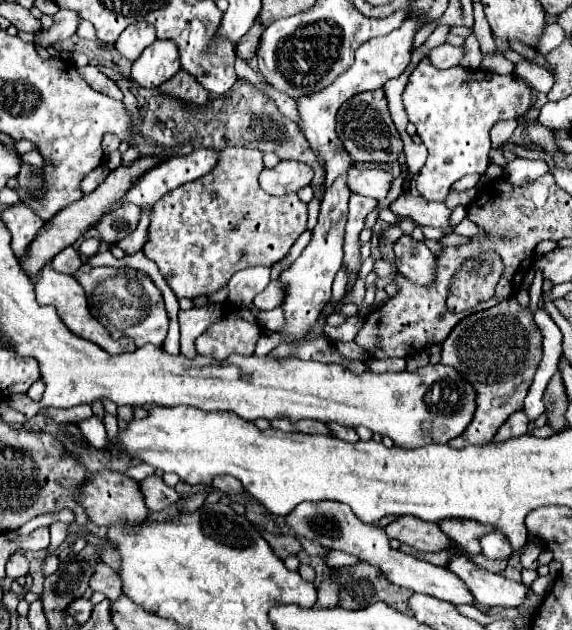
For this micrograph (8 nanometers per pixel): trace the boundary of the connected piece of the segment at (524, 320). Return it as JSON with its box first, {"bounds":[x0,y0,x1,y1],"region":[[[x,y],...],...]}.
{"bounds":[441,297,541,449],"region":[[[515,297],[503,303],[465,317],[451,335],[443,341],[441,363],[455,367],[477,389],[475,419],[463,435],[447,445],[463,449],[467,445],[487,445],[493,441],[497,429],[509,419],[511,413],[523,409],[523,399],[533,383],[533,375],[541,361],[541,331],[531,319],[531,311],[523,309]]]}

